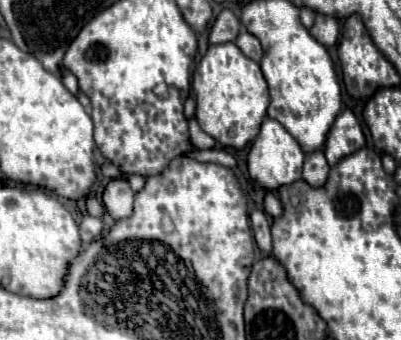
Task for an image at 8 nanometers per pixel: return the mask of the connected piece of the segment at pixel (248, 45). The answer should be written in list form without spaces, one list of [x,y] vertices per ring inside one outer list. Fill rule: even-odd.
[[[241,30],[241,32],[239,32],[239,38],[235,40],[235,44],[241,48],[241,52],[243,52],[247,58],[251,58],[251,60],[255,60],[255,62],[261,62],[263,50],[261,50],[261,44],[259,44],[257,36],[253,36],[253,34],[247,32],[247,30]]]

